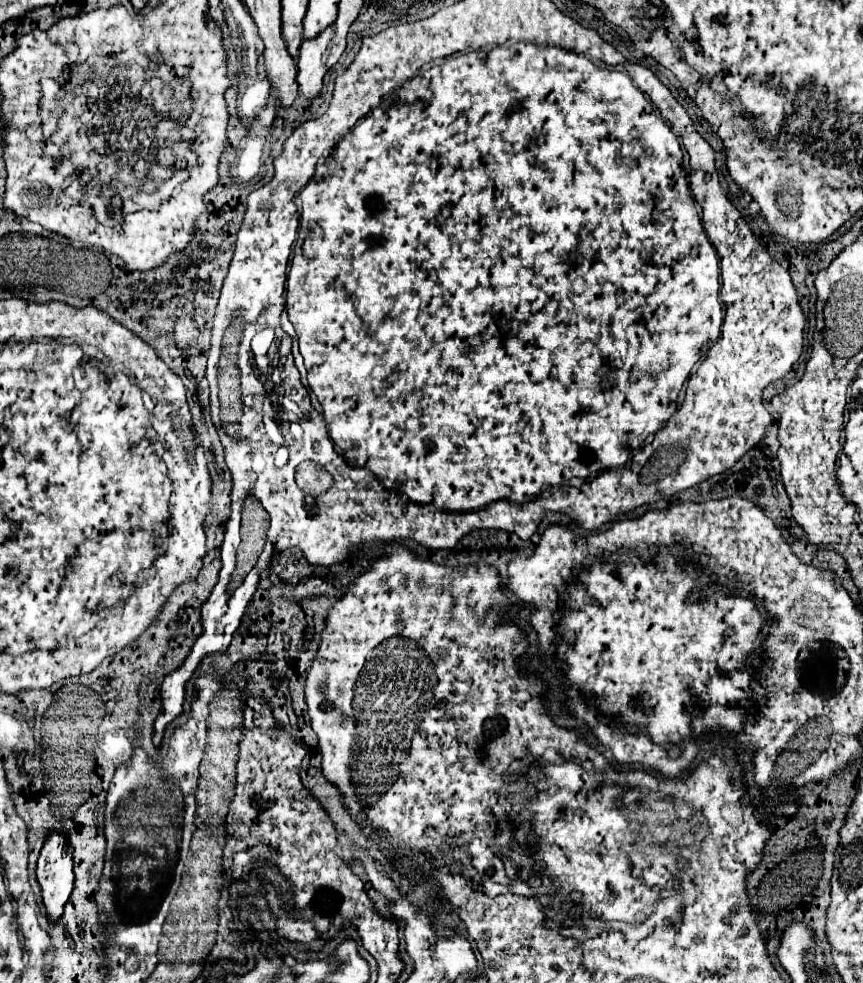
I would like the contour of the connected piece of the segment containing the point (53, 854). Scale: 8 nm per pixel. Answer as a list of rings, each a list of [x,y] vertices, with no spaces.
[[[54,832],[44,842],[44,848],[38,858],[38,884],[42,888],[44,908],[50,922],[58,920],[62,916],[62,908],[66,906],[72,884],[74,884],[74,872],[72,872],[72,848],[68,846],[68,840]]]

